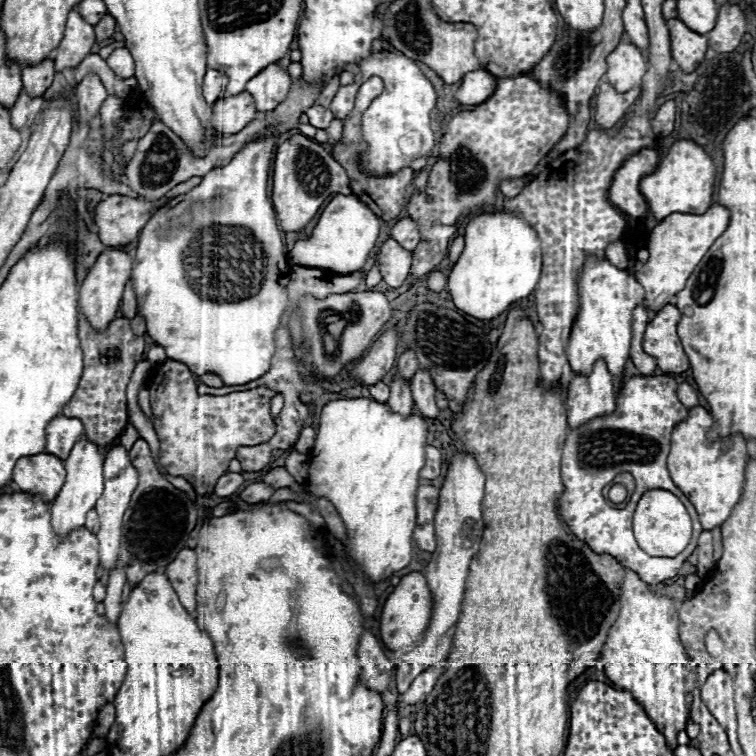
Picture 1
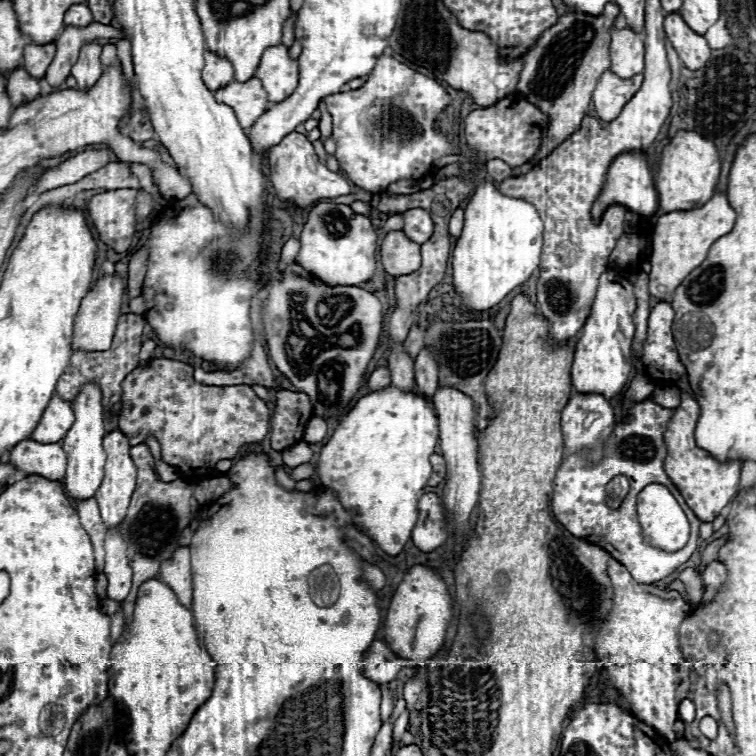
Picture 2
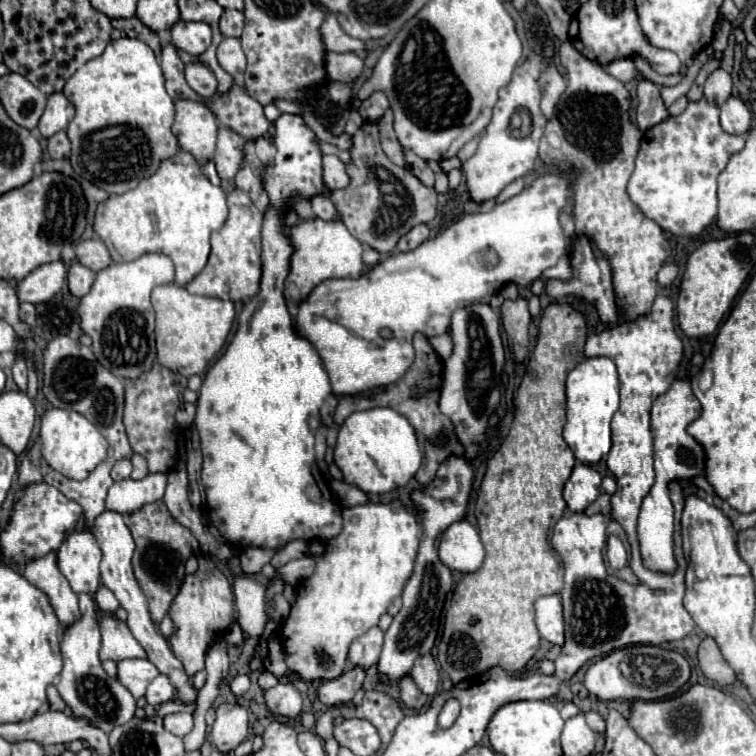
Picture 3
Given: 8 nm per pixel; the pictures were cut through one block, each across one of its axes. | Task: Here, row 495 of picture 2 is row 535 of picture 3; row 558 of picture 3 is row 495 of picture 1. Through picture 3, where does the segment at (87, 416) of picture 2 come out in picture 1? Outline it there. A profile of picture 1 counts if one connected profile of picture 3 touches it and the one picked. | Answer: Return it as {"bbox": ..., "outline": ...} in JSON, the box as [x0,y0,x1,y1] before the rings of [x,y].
{"bbox":[52,436,104,538],"outline":[[[86,436],[72,448],[68,460],[64,462],[68,476],[66,476],[66,482],[52,504],[52,528],[60,538],[66,538],[70,532],[82,528],[86,522],[86,514],[94,508],[96,500],[100,498],[100,494],[104,490],[104,486],[102,486],[102,462],[104,462],[104,456],[96,448],[96,444],[86,440]]]}

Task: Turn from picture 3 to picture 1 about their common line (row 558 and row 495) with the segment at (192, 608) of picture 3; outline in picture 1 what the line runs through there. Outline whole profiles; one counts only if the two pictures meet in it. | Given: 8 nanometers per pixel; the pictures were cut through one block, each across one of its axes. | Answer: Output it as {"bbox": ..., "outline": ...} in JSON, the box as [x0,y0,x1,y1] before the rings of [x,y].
{"bbox":[146,360,278,496],"outline":[[[176,360],[156,366],[146,380],[154,414],[154,428],[160,438],[158,462],[170,476],[186,478],[198,496],[212,496],[216,480],[228,472],[230,460],[240,446],[268,442],[276,424],[270,416],[270,400],[278,394],[272,388],[232,392],[226,396],[198,396],[192,372]]]}

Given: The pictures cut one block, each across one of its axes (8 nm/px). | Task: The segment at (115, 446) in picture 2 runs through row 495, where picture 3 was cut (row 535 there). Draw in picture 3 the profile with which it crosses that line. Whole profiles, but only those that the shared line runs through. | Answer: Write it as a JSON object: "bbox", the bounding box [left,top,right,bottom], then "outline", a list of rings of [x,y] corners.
{"bbox":[94,510,198,704],"outline":[[[112,510],[102,512],[102,514],[94,520],[94,536],[96,536],[96,540],[98,540],[98,544],[100,544],[100,550],[102,550],[102,562],[100,562],[102,584],[104,584],[106,588],[110,588],[110,590],[114,592],[114,596],[118,598],[120,606],[126,608],[130,632],[132,632],[134,638],[140,642],[140,646],[146,650],[148,660],[150,660],[164,676],[168,676],[168,680],[170,680],[172,686],[176,688],[176,696],[178,696],[184,704],[196,704],[198,690],[194,688],[192,678],[184,672],[184,666],[182,666],[182,662],[174,656],[174,652],[172,652],[168,640],[166,640],[160,632],[156,632],[154,622],[150,620],[148,602],[146,602],[146,598],[144,598],[144,592],[140,590],[140,584],[138,584],[136,578],[134,578],[132,556],[134,556],[136,544],[134,544],[134,540],[132,540],[130,528],[128,528],[126,522],[124,522],[124,516],[122,516],[120,512],[112,512]]]}

